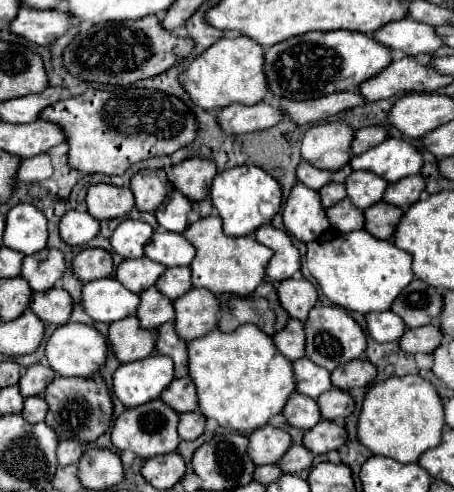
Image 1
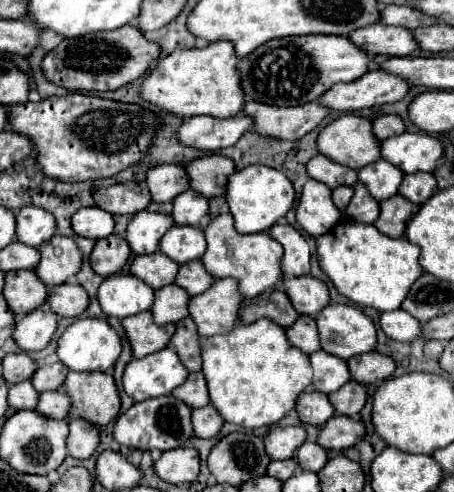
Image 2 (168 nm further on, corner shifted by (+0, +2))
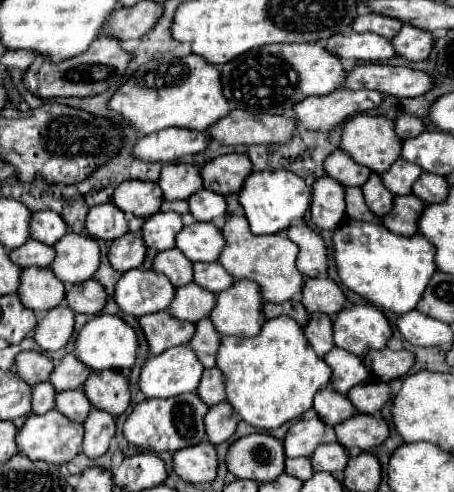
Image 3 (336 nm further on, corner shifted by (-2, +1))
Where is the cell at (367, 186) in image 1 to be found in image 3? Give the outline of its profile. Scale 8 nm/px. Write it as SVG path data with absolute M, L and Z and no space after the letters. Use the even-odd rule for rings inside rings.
M398 159L386 173L382 173L382 181L394 195L410 195L412 185L420 175L422 175L422 167L410 161ZM396 191L402 191L402 193L396 193Z

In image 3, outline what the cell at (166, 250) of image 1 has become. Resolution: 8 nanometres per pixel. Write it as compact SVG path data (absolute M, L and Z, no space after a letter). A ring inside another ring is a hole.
M192 223L184 227L176 237L176 247L192 261L214 263L218 261L226 239L218 227L212 223Z

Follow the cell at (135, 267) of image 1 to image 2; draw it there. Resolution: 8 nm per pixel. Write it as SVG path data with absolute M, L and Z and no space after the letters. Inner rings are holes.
M160 252L136 256L130 264L130 274L140 278L142 282L148 282L148 286L154 290L172 284L176 270L178 270L178 264Z

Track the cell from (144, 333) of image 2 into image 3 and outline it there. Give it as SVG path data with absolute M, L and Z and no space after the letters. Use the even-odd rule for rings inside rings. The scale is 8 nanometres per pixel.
M158 311L158 315L140 317L140 325L148 339L152 355L160 355L162 351L176 345L186 345L196 331L194 323L180 321L172 317L168 311Z

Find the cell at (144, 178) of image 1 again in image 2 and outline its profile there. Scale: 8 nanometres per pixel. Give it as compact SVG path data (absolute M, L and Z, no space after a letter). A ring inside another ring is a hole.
M160 164L146 172L146 186L154 202L170 202L180 192L186 192L188 176L178 164Z

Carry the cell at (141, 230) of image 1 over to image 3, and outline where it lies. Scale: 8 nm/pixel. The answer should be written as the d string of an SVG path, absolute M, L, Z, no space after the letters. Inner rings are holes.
M156 213L146 219L142 227L142 237L148 247L156 251L166 251L176 245L176 235L184 227L180 213Z

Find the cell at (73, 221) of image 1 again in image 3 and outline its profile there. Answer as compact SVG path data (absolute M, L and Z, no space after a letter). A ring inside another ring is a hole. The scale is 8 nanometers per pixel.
M102 203L92 207L86 217L86 227L94 239L104 241L114 241L128 233L126 215L114 203Z

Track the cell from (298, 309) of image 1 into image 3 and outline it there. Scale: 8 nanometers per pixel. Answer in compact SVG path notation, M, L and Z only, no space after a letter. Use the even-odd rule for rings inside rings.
M308 279L302 289L302 303L310 313L336 315L344 307L346 295L332 279Z

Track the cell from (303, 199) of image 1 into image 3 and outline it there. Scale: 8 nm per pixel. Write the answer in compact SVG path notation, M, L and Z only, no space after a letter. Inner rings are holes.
M324 175L314 183L312 193L312 221L320 229L334 229L346 215L346 201L344 201L346 187L336 179Z

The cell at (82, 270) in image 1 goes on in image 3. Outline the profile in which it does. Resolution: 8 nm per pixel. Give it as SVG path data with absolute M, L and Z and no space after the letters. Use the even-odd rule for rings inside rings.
M126 233L114 239L108 251L110 265L120 273L140 267L144 257L146 257L146 243L142 243L140 233Z

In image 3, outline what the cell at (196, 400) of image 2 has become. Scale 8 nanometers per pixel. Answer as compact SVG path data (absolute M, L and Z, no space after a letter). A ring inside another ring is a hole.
M218 367L204 371L202 383L198 387L198 395L202 395L202 401L208 403L208 407L226 401L226 385L224 383L226 383L226 379Z

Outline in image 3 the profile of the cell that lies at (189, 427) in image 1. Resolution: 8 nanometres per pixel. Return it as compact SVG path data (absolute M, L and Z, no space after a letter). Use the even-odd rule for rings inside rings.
M224 401L224 403L218 403L218 405L210 407L210 411L206 413L206 435L208 435L208 439L214 445L224 443L236 431L238 421L240 419L234 413L230 403Z

